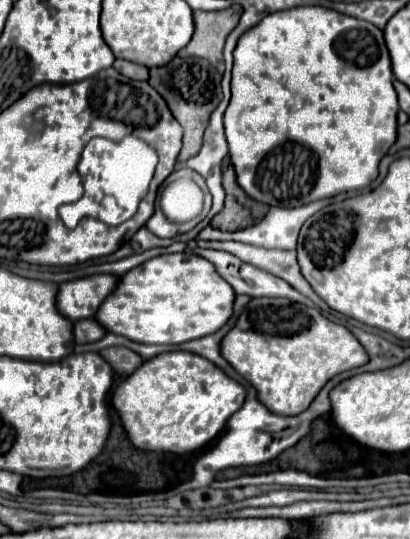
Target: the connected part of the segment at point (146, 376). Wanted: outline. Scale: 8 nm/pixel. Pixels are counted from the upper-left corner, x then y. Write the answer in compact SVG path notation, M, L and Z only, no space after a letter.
M177 350L143 362L115 388L111 400L137 448L187 454L205 448L221 434L229 416L245 402L245 388L213 362Z

